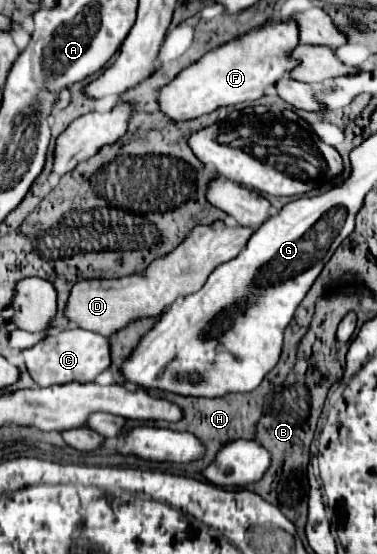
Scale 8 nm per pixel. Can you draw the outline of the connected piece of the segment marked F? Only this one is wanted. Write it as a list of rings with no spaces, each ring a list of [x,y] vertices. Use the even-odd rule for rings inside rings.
[[[273,17],[243,39],[229,41],[209,51],[199,61],[183,69],[171,83],[163,85],[157,95],[159,109],[171,121],[189,121],[213,113],[219,107],[257,101],[265,95],[267,87],[285,77],[289,69],[297,65],[297,61],[289,57],[291,49],[297,45],[297,25],[293,25],[293,21],[279,21],[279,17]]]

